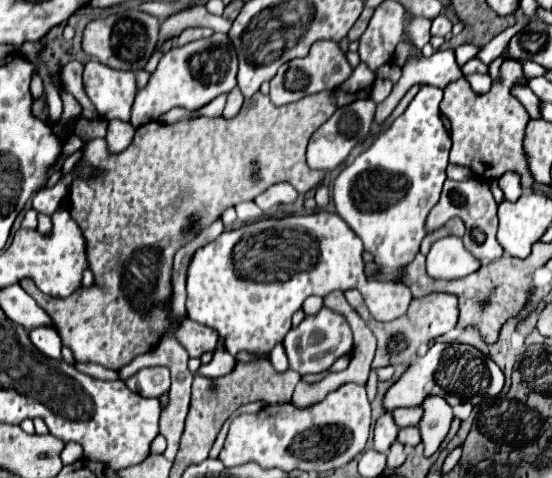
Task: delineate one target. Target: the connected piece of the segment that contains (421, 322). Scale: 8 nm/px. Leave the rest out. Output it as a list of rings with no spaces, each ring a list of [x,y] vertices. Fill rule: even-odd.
[[[352,289],[348,293],[344,293],[348,303],[362,315],[362,319],[368,323],[368,325],[382,325],[382,331],[380,331],[380,347],[376,351],[376,357],[374,357],[374,363],[372,363],[372,369],[380,369],[380,367],[388,367],[388,365],[394,365],[394,363],[400,363],[400,365],[410,365],[412,359],[416,357],[420,345],[428,345],[432,343],[434,339],[442,337],[442,333],[448,333],[450,329],[454,329],[456,325],[456,319],[458,319],[458,301],[456,297],[452,295],[446,295],[446,293],[432,293],[428,297],[420,297],[420,299],[412,299],[412,305],[408,309],[408,313],[404,317],[398,317],[396,321],[390,321],[390,323],[380,323],[376,321],[362,295]]]

